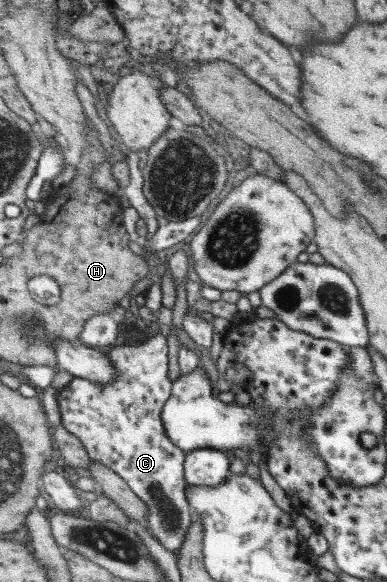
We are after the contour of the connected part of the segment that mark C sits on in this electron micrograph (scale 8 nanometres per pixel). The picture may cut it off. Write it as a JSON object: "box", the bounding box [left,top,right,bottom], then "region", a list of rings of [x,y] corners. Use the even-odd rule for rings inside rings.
{"box":[58,333,193,554],"region":[[[157,333],[140,345],[113,347],[107,354],[119,371],[118,380],[103,385],[86,379],[75,378],[63,391],[58,392],[58,406],[62,424],[71,434],[85,444],[91,460],[120,474],[127,484],[149,505],[149,532],[173,554],[183,550],[187,531],[193,524],[193,508],[189,501],[186,480],[186,452],[167,436],[162,410],[171,398],[174,383],[169,380],[170,344],[167,335]]]}

